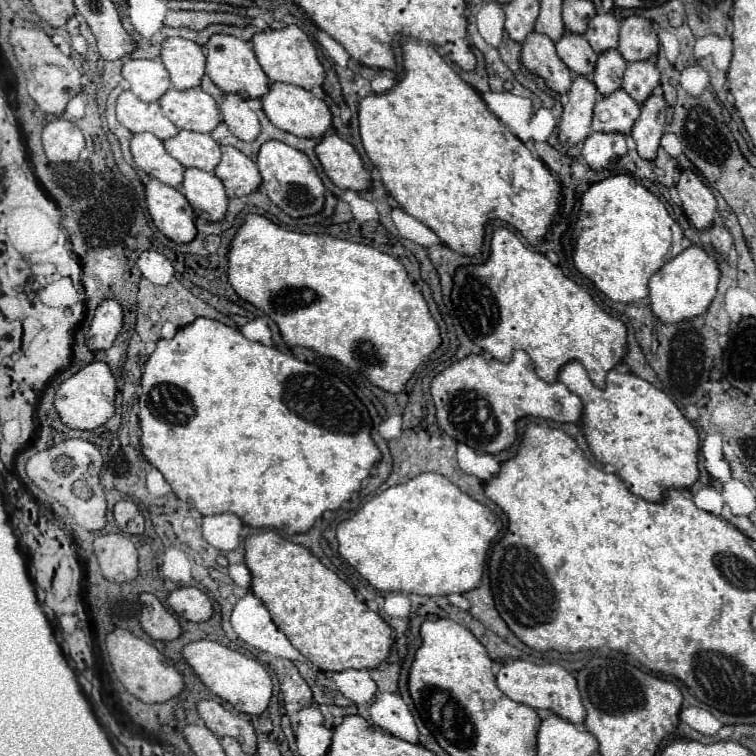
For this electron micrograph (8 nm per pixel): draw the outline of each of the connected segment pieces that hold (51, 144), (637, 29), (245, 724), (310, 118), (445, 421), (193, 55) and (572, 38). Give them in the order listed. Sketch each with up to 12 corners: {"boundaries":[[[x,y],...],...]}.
{"boundaries":[[[65,119],[43,129],[53,163],[73,163],[83,147],[81,129]],[[645,17],[623,21],[617,51],[627,63],[659,53],[657,33]],[[197,701],[199,717],[217,737],[235,737],[255,755],[255,729],[219,701]],[[271,83],[259,101],[277,129],[321,139],[327,103],[299,85]],[[521,349],[431,381],[439,427],[499,453],[525,415],[579,423],[581,399]],[[183,37],[163,41],[161,61],[175,89],[199,87],[203,47]],[[565,31],[557,55],[573,75],[591,75],[597,53],[583,35]]]}

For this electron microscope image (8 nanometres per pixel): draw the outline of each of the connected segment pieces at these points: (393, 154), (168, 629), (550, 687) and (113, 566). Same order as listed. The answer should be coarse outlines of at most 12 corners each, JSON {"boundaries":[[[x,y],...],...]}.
{"boundaries":[[[435,51],[359,103],[401,209],[461,255],[543,241],[553,173]],[[141,593],[139,623],[151,639],[173,641],[179,621],[153,593]],[[505,661],[497,687],[579,725],[575,677],[557,663]],[[125,533],[93,545],[105,579],[137,577],[137,547]]]}

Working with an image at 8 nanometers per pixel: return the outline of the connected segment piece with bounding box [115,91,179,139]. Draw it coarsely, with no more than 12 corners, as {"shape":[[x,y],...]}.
{"shape":[[131,91],[117,97],[117,121],[131,133],[169,139],[179,129],[161,107]]}

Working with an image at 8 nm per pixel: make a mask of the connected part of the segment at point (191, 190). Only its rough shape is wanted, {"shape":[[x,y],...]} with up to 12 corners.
{"shape":[[189,167],[181,187],[197,217],[221,221],[229,197],[215,173]]}

